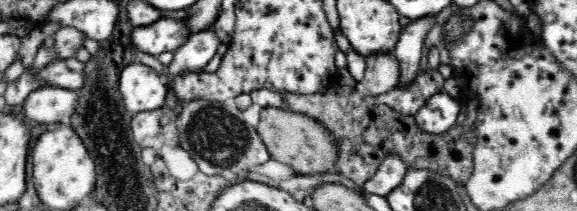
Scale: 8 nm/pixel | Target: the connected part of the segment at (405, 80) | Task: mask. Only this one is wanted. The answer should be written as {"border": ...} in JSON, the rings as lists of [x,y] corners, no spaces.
{"border":[[[427,16],[413,19],[402,28],[393,54],[399,60],[400,85],[413,84],[415,77],[419,75],[424,39],[436,22],[435,18],[436,16]]]}

